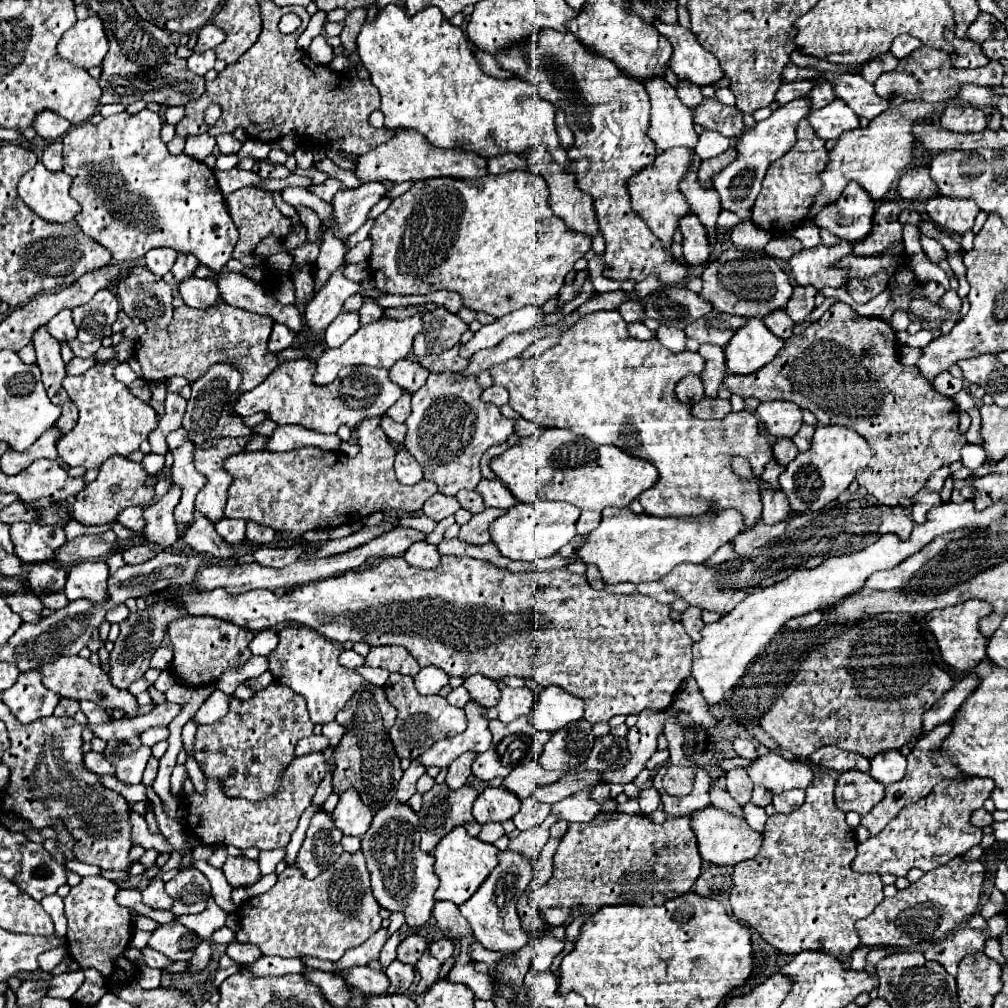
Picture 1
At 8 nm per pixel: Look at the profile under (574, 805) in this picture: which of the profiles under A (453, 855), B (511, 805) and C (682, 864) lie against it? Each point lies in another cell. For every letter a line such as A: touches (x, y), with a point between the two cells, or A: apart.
A: apart
B: apart
C: touches (585, 821)

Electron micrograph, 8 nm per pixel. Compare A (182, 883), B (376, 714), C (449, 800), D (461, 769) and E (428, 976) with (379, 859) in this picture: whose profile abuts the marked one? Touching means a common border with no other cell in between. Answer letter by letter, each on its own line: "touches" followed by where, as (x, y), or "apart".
A: apart
B: touches (384, 806)
C: touches (419, 837)
D: apart
E: apart

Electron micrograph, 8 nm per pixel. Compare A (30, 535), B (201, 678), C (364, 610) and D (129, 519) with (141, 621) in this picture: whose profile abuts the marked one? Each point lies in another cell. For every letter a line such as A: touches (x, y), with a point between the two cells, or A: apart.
A: apart
B: touches (172, 620)
C: touches (180, 609)
D: apart

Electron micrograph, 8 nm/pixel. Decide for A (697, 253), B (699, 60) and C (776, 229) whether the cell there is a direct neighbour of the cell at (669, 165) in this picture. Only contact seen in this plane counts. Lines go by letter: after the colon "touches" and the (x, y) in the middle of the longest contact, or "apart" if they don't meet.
A: touches (679, 220)
B: apart
C: apart

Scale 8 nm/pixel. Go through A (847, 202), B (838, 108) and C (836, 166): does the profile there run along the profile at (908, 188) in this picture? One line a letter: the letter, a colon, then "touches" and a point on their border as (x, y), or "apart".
A: apart
B: apart
C: touches (908, 170)

